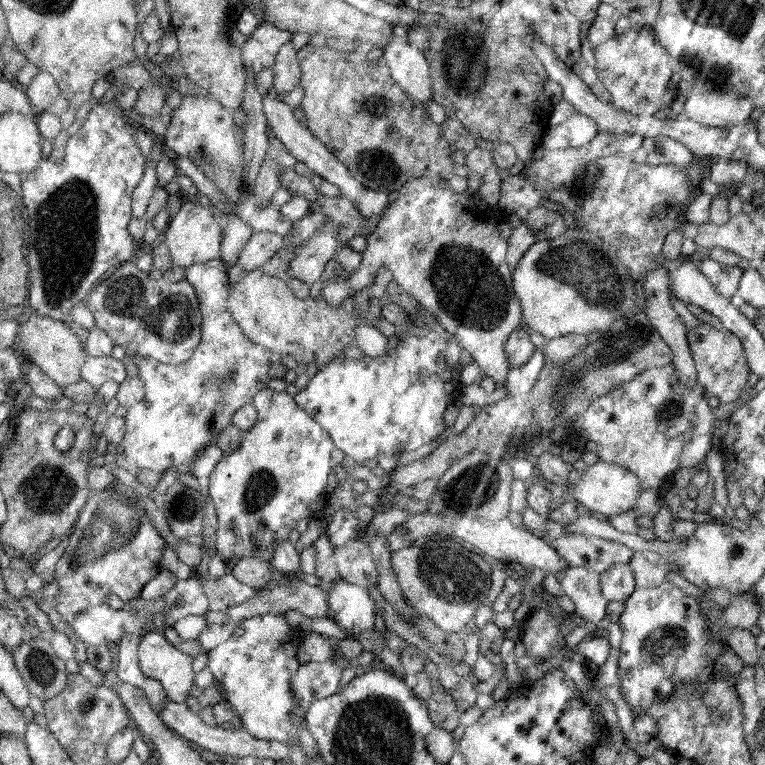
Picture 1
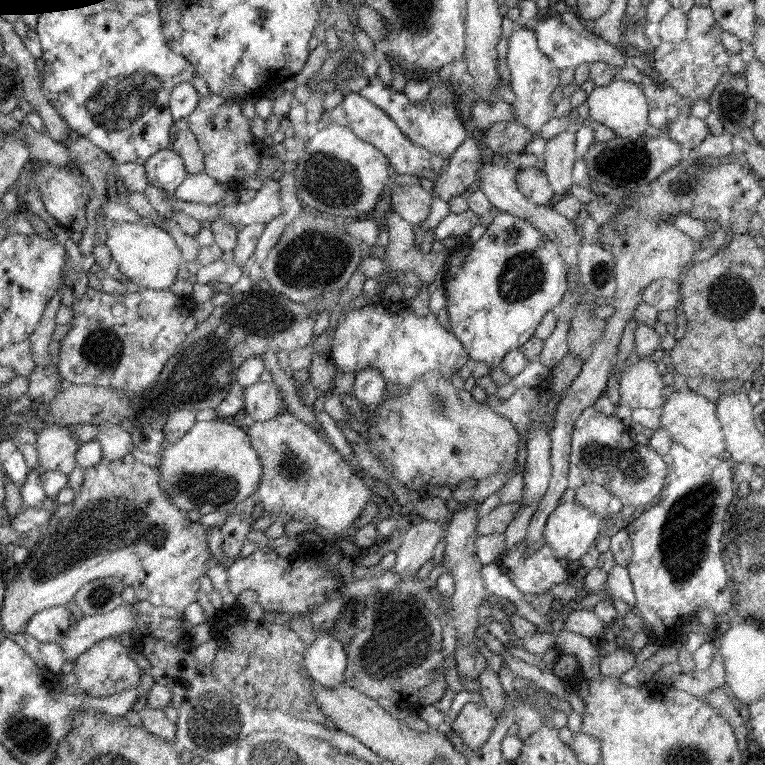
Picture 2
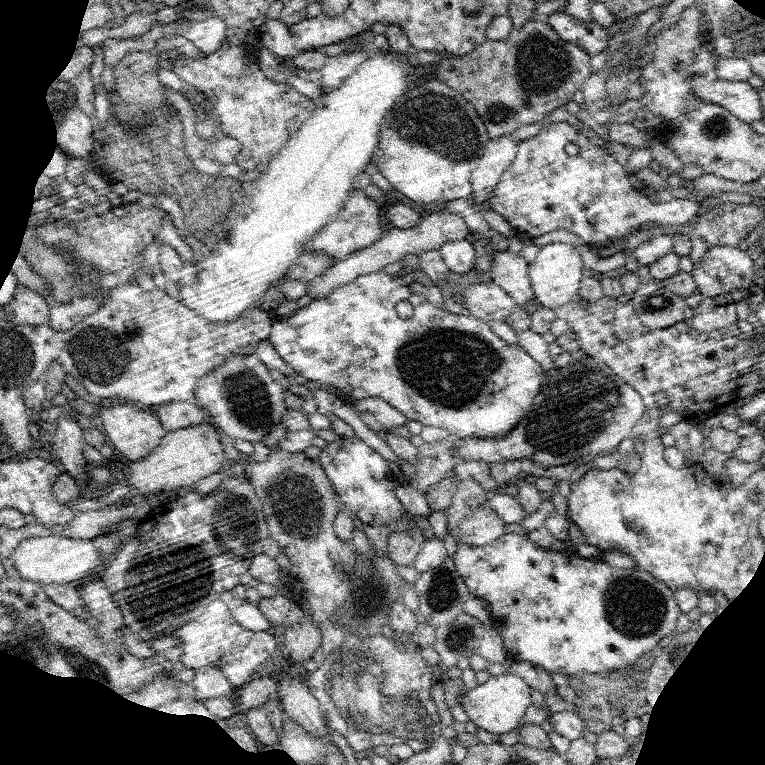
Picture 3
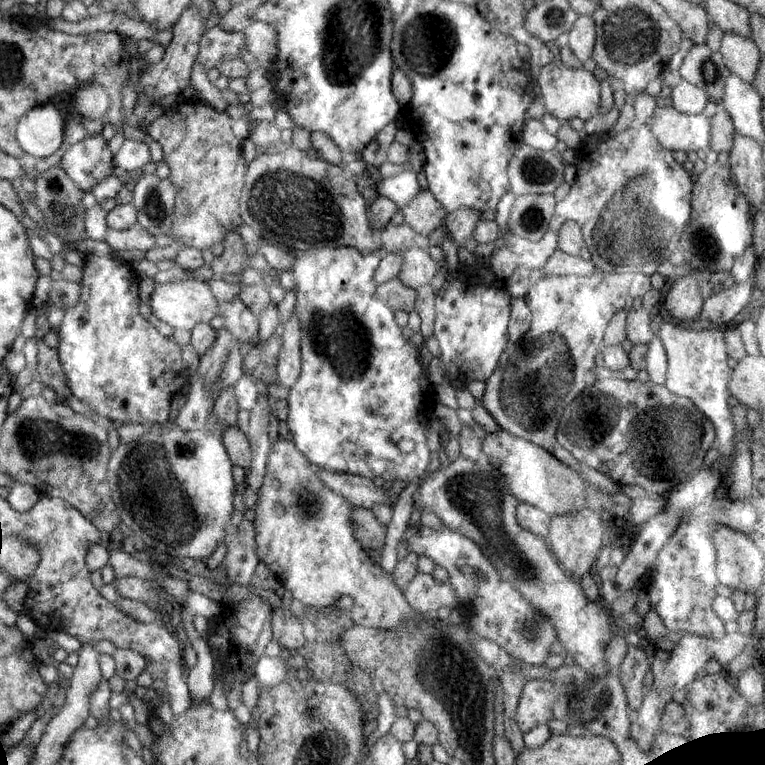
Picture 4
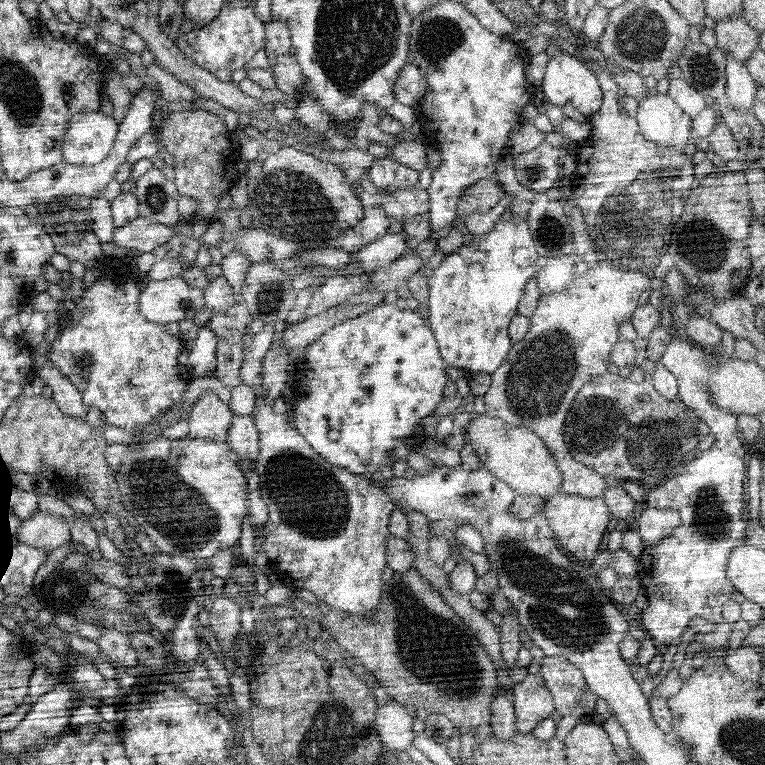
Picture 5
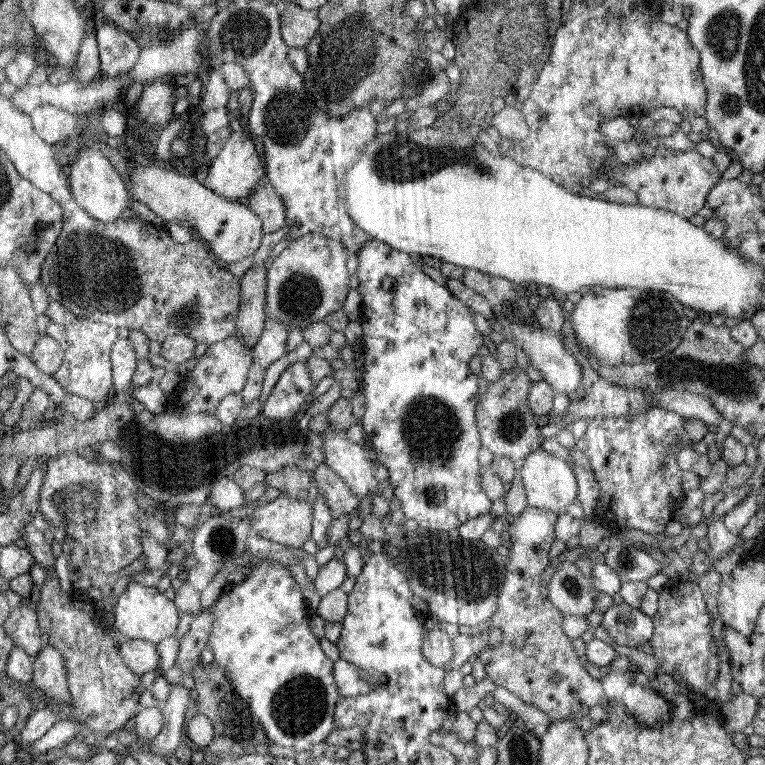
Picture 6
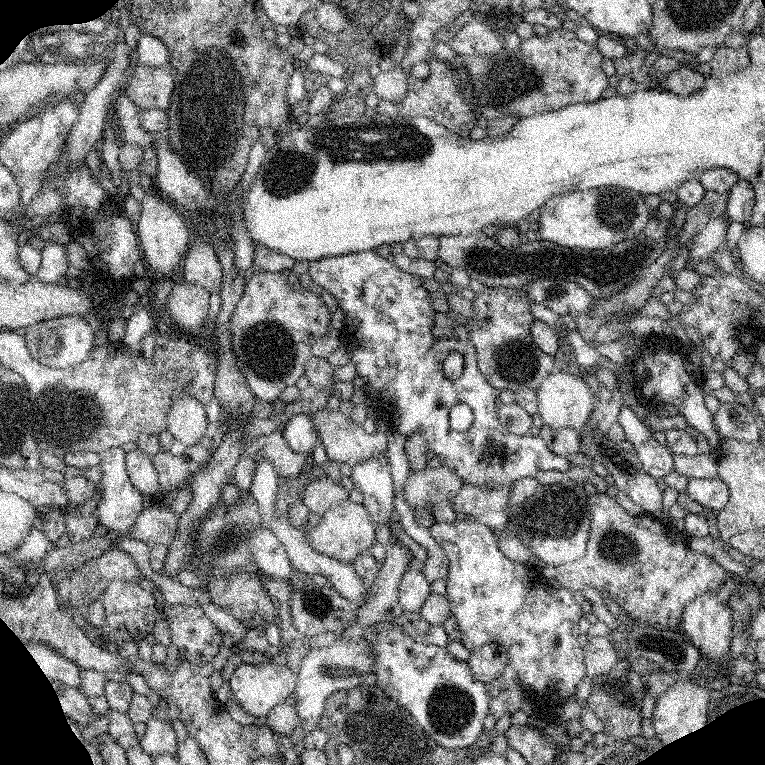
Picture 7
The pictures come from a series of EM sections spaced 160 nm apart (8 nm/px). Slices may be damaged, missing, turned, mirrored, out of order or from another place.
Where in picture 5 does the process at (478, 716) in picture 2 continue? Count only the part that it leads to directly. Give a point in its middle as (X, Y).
(531, 702)

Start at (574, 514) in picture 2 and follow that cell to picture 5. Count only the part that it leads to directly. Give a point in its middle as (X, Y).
(578, 523)

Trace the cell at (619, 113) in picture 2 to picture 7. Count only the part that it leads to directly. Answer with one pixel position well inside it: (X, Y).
(257, 689)

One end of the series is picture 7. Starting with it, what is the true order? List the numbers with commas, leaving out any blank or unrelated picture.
7, 6, 3, 4, 5, 1, 2

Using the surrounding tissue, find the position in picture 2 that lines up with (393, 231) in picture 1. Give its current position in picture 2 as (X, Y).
(363, 534)

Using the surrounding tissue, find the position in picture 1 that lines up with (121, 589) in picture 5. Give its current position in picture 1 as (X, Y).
(663, 202)

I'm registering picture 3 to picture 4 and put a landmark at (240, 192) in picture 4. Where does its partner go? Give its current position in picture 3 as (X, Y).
(621, 380)

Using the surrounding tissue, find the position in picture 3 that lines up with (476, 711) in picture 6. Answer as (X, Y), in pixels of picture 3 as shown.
(719, 440)

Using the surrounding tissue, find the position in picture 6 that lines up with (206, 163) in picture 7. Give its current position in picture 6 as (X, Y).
(315, 109)

